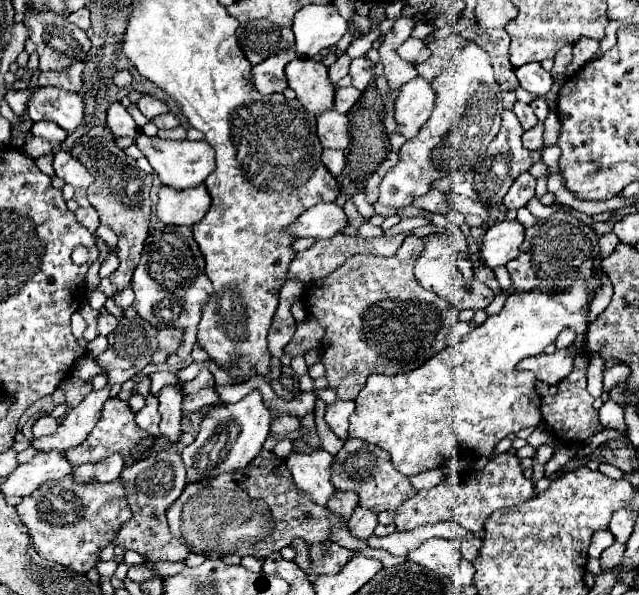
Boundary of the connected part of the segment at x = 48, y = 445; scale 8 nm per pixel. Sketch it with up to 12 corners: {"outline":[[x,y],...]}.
{"outline":[[112,384],[92,390],[52,436],[34,438],[40,452],[72,448],[96,426]]}

